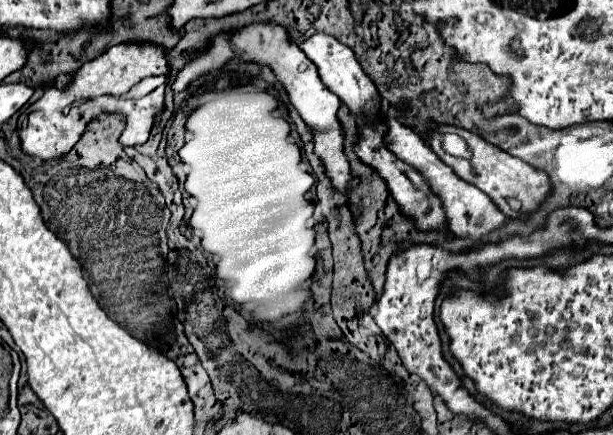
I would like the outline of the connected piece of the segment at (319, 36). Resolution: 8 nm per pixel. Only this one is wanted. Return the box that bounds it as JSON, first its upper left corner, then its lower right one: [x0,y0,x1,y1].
[299,32,379,116]

